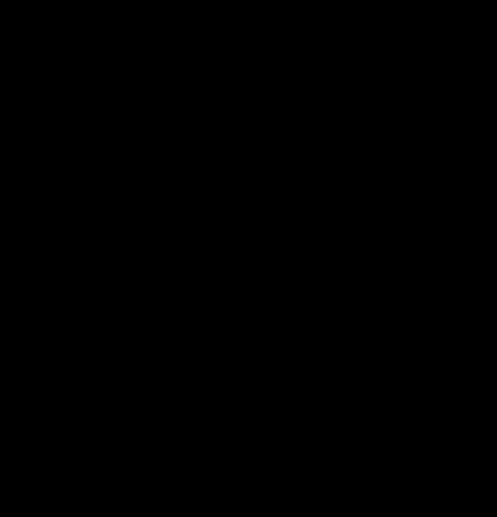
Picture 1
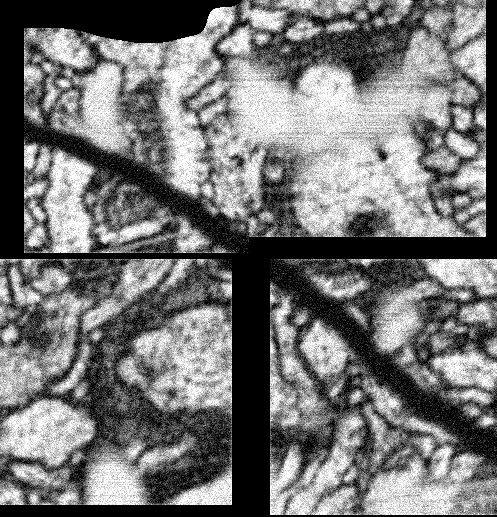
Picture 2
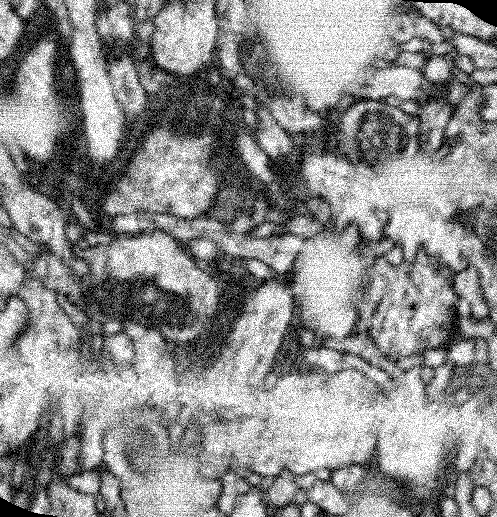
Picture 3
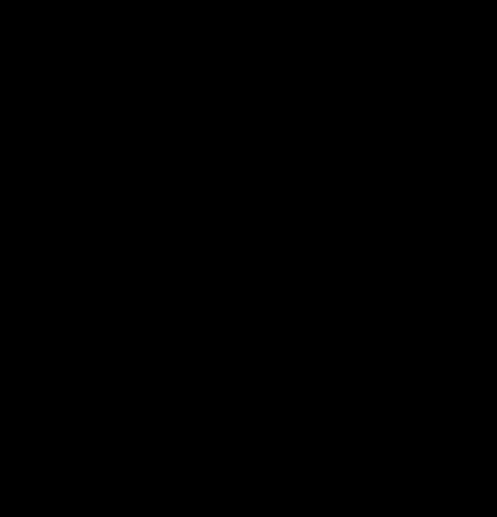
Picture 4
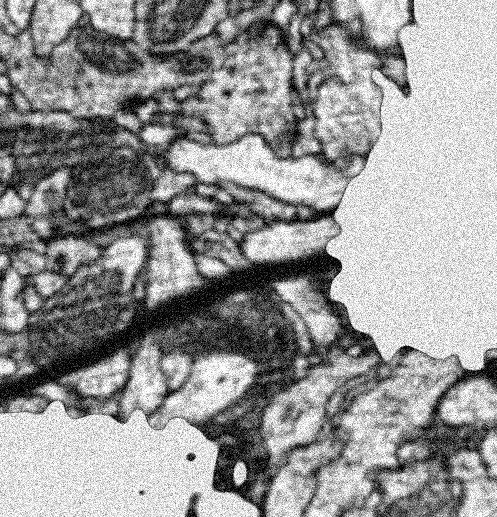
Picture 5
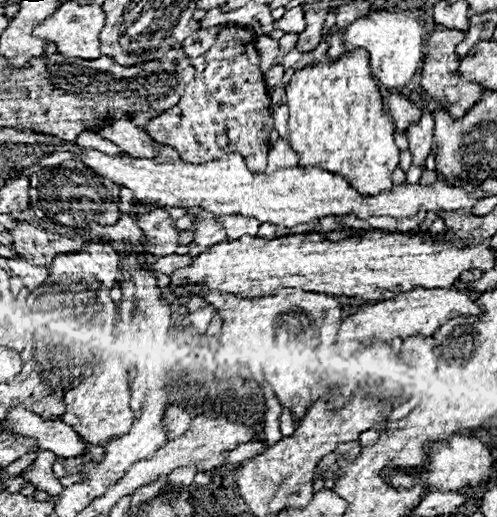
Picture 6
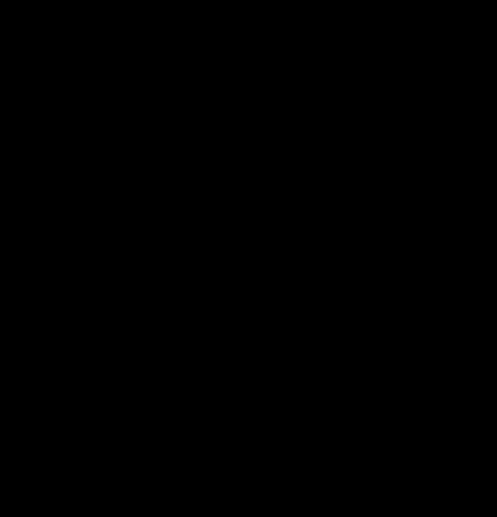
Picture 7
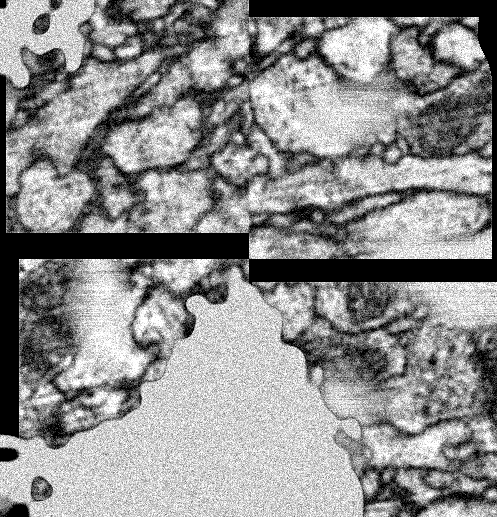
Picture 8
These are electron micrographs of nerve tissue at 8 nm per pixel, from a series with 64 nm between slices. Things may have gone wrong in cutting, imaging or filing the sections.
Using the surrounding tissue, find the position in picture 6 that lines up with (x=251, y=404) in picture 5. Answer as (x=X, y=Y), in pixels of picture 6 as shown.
(x=232, y=470)

